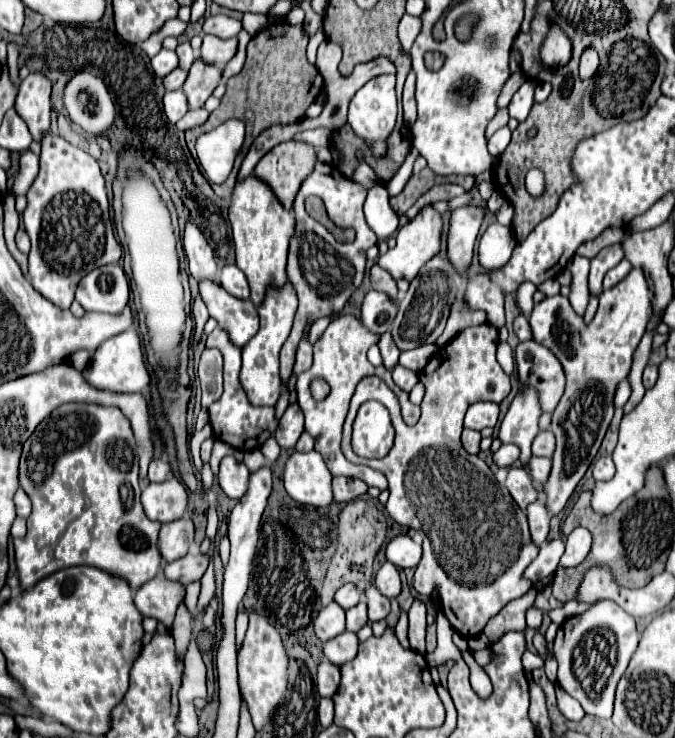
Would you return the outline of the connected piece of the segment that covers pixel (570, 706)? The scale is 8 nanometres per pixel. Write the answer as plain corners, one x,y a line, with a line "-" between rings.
556,687
556,699
558,699
558,709
566,719
580,721
584,717
584,709
568,693
564,693
564,689

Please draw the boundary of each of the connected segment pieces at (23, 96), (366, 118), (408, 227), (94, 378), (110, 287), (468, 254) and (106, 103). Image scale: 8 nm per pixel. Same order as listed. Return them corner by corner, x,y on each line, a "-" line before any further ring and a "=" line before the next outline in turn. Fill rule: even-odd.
30,73
22,83
14,105
16,113
28,125
28,131
36,143
50,131
52,109
50,109
50,81
42,73
=
380,75
368,81
350,101
348,123
354,133
372,141
382,143
394,129
396,123
396,77
=
426,205
412,221
408,221
404,227
400,227
398,235
396,235
396,247
390,249
388,253
380,255
378,265
382,269
386,269
394,279
408,279
412,281
416,277
416,273
426,265
426,261
430,261
432,257
436,257
440,253
440,245
442,245
442,215
432,207
=
130,327
128,331
104,341
104,345
100,345
96,353
92,355
92,363
84,371
84,377
90,385
98,389
110,389
110,391
120,391
120,393
138,393
138,391
148,389
152,375
144,363
144,351
142,351
142,343
136,329
=
118,263
90,271
76,289
76,301
98,313
120,313
128,305
128,295
130,285
=
470,205
452,211
448,231
448,257
460,275
464,275
464,269
472,261
474,241
478,237
482,221
484,221
482,205
=
88,71
76,73
72,77
72,81
66,85
64,107
68,109
70,121
76,123
78,127
82,127
84,131
90,131
90,133
104,133
114,121
114,103
110,99
110,93
108,93
104,81
100,77
94,77

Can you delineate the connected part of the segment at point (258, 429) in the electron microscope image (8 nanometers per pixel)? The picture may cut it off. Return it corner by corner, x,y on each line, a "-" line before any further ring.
216,327
206,339
206,347
218,347
224,355
224,393
208,409
210,423
214,427
214,437
232,445
238,451
260,449
278,429
278,419
274,415
274,407
256,407
256,405
252,407
252,403
248,401
248,397
240,385
240,361
242,361
240,353
242,353
242,349
232,345
232,341
228,341
228,333
224,333
224,329

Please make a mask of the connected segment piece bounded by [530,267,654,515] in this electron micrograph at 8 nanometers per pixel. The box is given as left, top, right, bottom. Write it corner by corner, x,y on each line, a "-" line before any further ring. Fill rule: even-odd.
632,267
628,277
610,291
600,295
600,307
590,325
584,325
582,317
572,309
568,297
546,297
530,315
530,327
534,341
542,343
560,359
566,371
566,393
560,399
552,415
552,431
556,435
556,453
552,457
552,473
546,491
546,505
552,515
560,513
574,493
578,481
594,461
604,433
614,415
614,391
616,385
628,377
632,365
632,353
638,347
648,321
654,313
652,289
648,275
640,267

